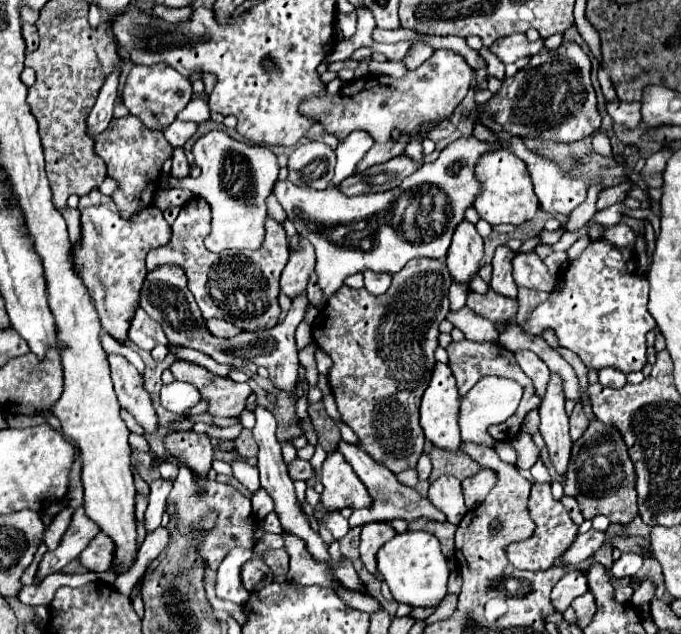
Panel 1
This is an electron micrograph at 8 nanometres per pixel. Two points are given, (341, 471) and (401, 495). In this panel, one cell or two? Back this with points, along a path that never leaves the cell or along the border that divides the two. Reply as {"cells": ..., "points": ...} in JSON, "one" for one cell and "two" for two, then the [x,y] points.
{"cells":"two","points":[[336,450],[342,454],[342,457],[350,464],[350,467],[354,469],[354,473],[364,482],[365,488],[374,500],[373,507],[354,510]]}

